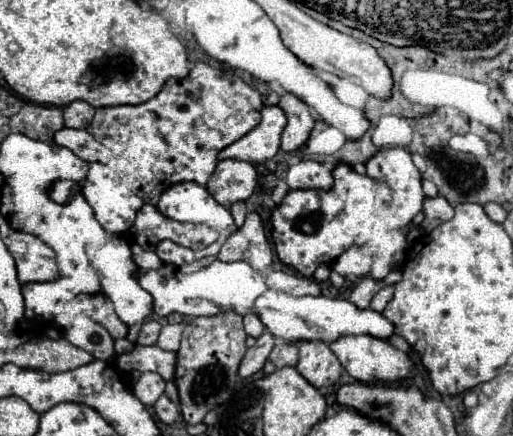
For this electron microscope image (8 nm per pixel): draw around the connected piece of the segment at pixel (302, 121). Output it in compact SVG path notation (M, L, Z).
M286 93L280 97L280 109L288 117L288 125L282 133L280 147L282 147L282 151L290 153L290 151L296 151L306 145L310 131L314 129L314 119L312 119L310 107L304 101L300 101L298 97L294 97L292 93Z

